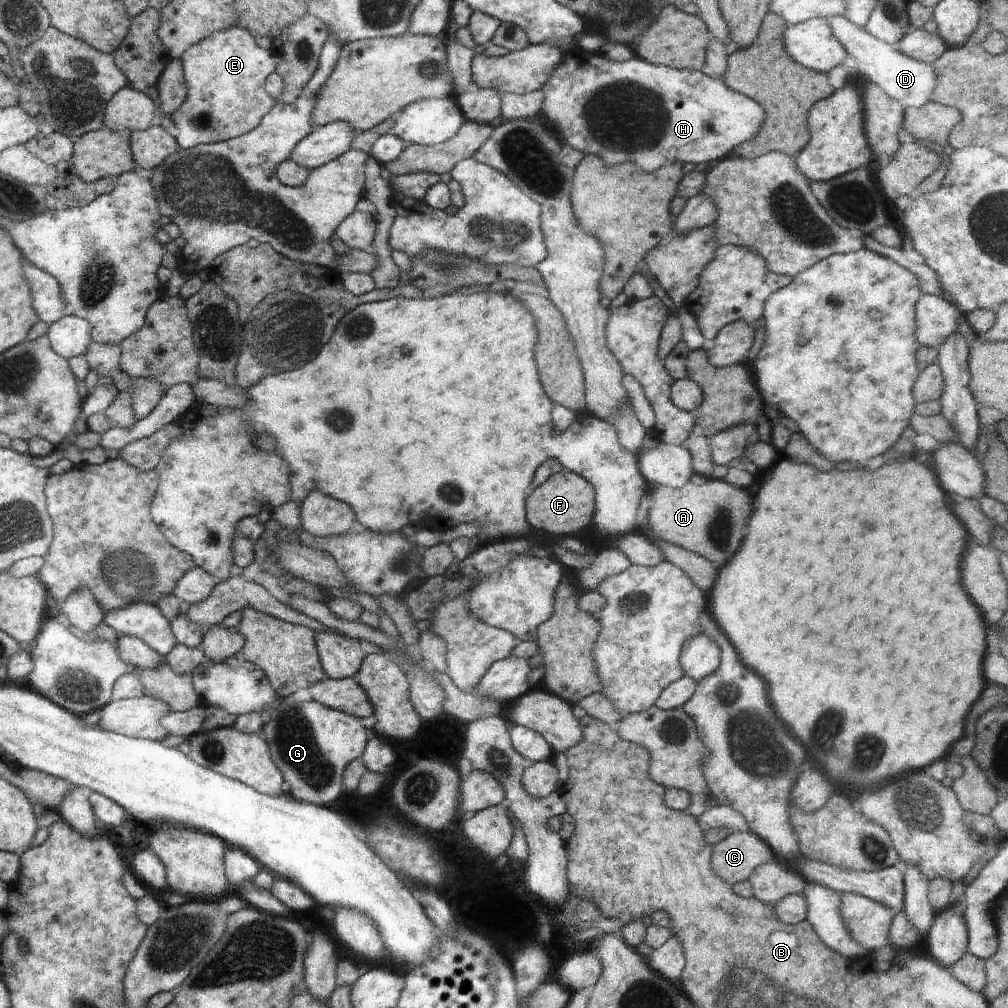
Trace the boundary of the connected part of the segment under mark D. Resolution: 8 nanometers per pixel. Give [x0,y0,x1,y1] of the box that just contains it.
[828,17,936,110]

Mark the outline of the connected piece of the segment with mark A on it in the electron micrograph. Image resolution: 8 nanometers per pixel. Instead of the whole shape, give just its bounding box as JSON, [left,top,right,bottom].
[648,478,754,567]

